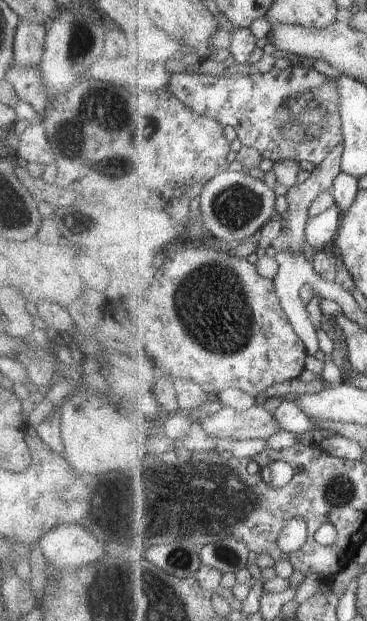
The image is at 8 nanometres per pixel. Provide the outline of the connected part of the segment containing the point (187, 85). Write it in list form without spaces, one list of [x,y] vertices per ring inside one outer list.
[[[291,64],[284,70],[273,68],[265,73],[221,77],[197,74],[191,70],[185,73],[175,72],[171,75],[167,87],[200,116],[216,119],[224,126],[231,125],[237,131],[241,144],[254,147],[261,157],[270,159],[273,163],[295,160],[304,166],[316,167],[327,159],[337,145],[344,142],[337,80],[322,75],[313,68],[305,69]]]

